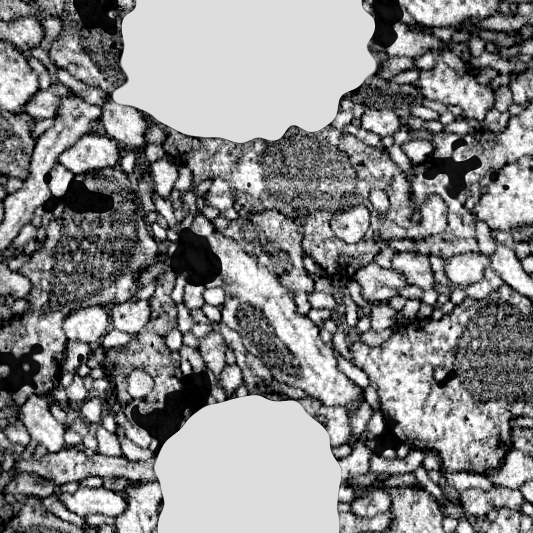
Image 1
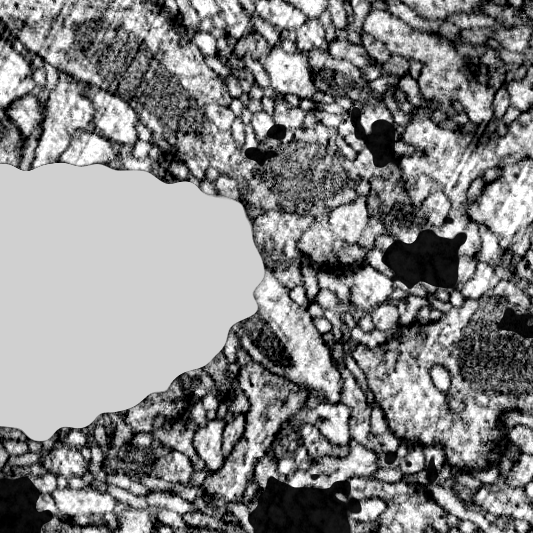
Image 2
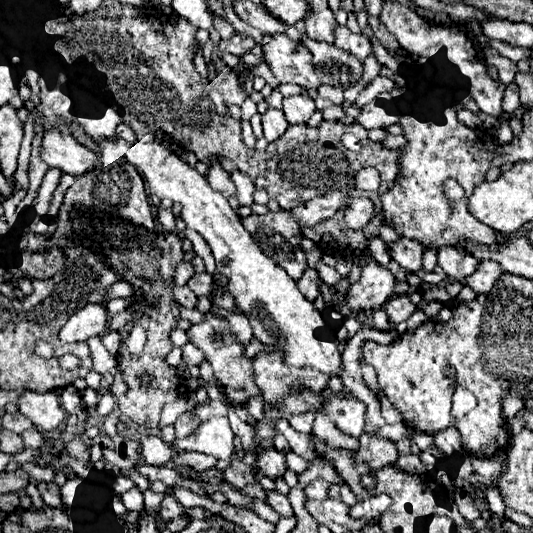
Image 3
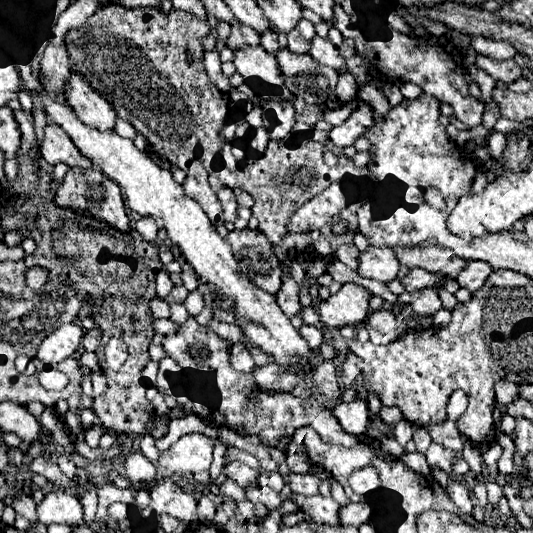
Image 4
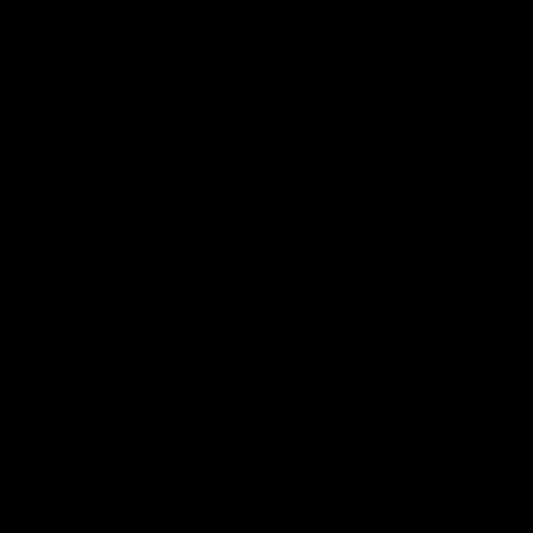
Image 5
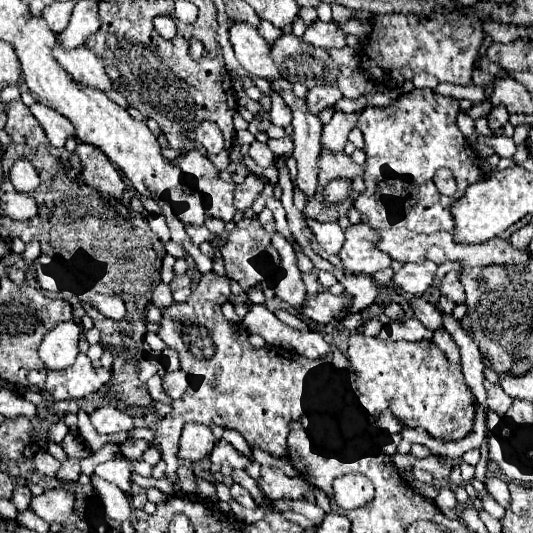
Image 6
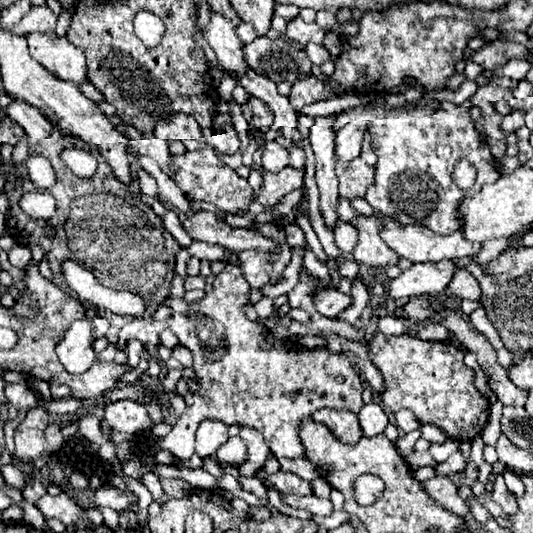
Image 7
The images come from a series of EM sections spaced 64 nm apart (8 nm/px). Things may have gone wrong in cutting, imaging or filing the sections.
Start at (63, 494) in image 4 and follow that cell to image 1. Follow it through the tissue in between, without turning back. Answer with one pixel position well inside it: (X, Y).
(87, 500)

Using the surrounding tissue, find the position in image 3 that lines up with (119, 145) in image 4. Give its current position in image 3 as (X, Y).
(116, 144)

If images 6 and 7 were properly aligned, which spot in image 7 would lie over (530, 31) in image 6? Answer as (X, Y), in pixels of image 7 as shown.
(513, 32)

